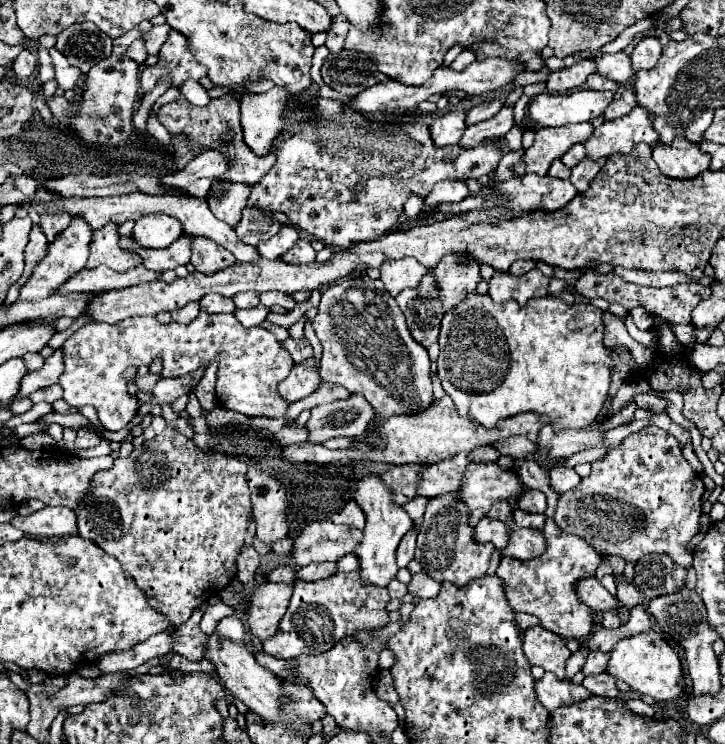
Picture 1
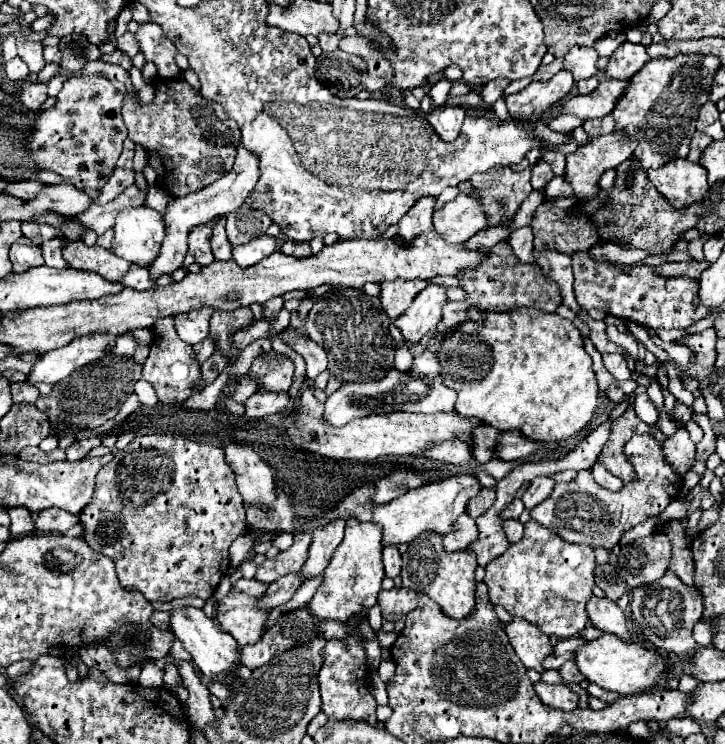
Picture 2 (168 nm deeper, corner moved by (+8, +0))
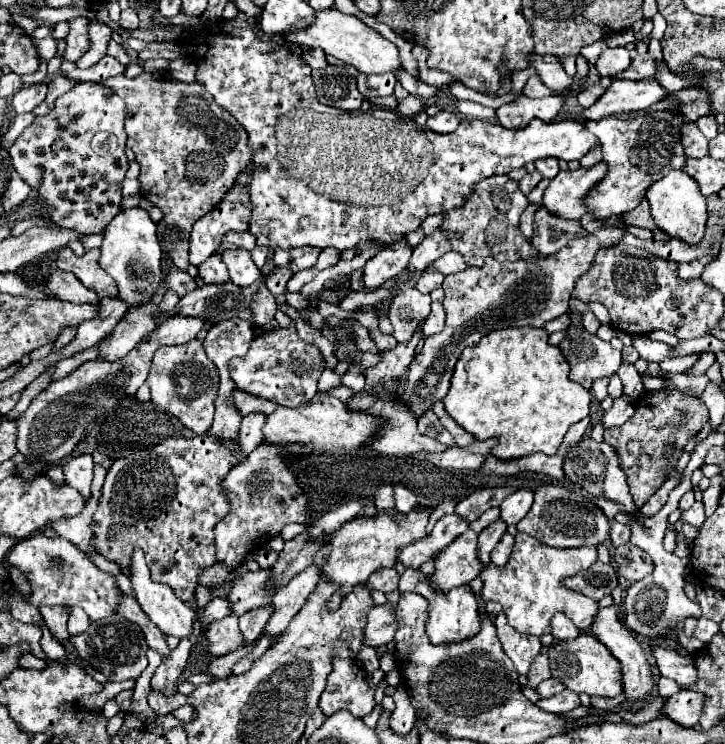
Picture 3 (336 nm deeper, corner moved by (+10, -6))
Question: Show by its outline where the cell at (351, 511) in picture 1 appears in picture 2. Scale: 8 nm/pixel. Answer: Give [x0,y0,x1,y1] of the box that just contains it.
[300,520,346,582]

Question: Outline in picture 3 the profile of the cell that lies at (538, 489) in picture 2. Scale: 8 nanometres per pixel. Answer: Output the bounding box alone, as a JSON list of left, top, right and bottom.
[500,488,534,524]

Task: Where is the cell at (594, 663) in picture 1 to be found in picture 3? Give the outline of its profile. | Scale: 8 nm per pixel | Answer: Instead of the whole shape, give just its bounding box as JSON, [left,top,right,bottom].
[536,678,566,698]

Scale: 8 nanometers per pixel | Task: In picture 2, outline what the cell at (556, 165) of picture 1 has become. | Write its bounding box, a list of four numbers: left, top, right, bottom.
[532,160,552,190]

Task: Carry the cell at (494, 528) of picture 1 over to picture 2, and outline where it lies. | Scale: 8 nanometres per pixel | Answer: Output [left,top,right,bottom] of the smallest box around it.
[442,512,478,552]

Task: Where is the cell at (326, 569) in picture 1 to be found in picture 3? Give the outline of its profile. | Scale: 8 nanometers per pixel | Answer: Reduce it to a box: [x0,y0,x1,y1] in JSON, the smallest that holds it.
[240,604,274,642]

